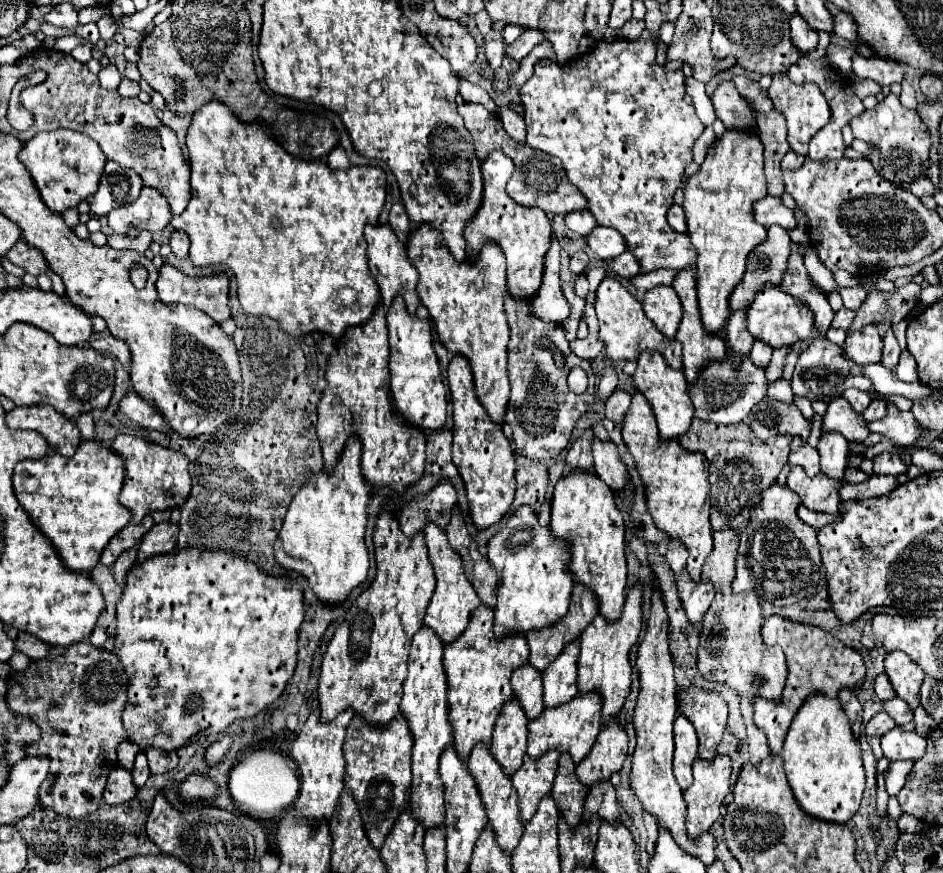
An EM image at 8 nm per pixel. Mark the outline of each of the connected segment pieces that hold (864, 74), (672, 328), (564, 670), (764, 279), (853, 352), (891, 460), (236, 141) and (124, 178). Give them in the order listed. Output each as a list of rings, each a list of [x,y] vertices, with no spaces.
[[[854,55],[852,61],[854,61],[854,75],[860,79],[872,79],[878,85],[902,83],[902,67],[898,63],[876,57],[866,59],[860,55]]]
[[[654,287],[652,291],[648,291],[644,295],[644,311],[646,317],[656,325],[656,329],[660,333],[664,333],[666,337],[674,337],[682,319],[682,311],[680,311],[680,299],[676,295],[676,291],[672,287]]]
[[[570,643],[558,659],[542,673],[544,681],[544,707],[560,707],[576,697],[576,655],[578,643]]]
[[[772,225],[766,241],[760,243],[758,249],[750,253],[750,259],[746,263],[746,275],[736,285],[730,297],[730,309],[732,311],[744,309],[754,299],[758,287],[762,287],[764,283],[780,285],[782,275],[786,271],[788,255],[790,255],[790,237],[786,229]]]
[[[868,325],[862,331],[850,333],[846,337],[844,343],[844,351],[846,355],[860,363],[860,365],[868,365],[868,363],[880,363],[880,355],[882,355],[882,337],[878,335],[876,325]]]
[[[880,453],[874,457],[874,475],[904,475],[908,473],[908,465],[904,465],[904,461],[898,455],[892,453]]]
[[[218,101],[206,103],[204,107],[200,107],[200,111],[194,113],[192,125],[186,135],[186,145],[188,145],[190,167],[192,167],[192,199],[182,215],[172,217],[170,227],[176,231],[184,231],[190,237],[190,243],[192,243],[190,259],[196,267],[206,267],[216,263],[228,265],[236,275],[238,297],[244,311],[248,315],[256,315],[256,317],[266,315],[278,321],[280,329],[292,337],[300,337],[308,333],[324,333],[324,335],[330,335],[334,341],[338,341],[340,337],[344,337],[348,327],[362,325],[372,317],[376,305],[380,303],[380,291],[376,287],[376,281],[368,273],[368,257],[366,257],[366,243],[364,243],[362,231],[366,225],[378,225],[378,217],[386,201],[386,175],[380,167],[348,167],[344,171],[334,171],[322,161],[310,163],[310,161],[296,159],[290,153],[286,153],[264,127],[242,123],[238,117],[234,117],[232,111],[228,111],[226,105]]]
[[[108,161],[98,191],[86,201],[90,203],[92,215],[106,217],[112,209],[136,201],[140,191],[142,179],[132,169],[124,169],[118,163]]]

